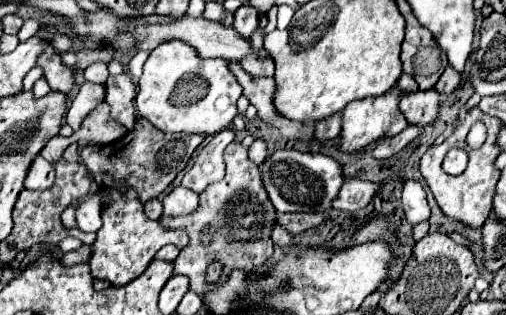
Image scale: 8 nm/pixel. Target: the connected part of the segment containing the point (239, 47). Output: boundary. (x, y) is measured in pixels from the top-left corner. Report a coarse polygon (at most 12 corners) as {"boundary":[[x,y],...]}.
{"boundary":[[182,17],[134,27],[138,49],[180,39],[204,59],[240,61],[252,43],[232,27]]}

